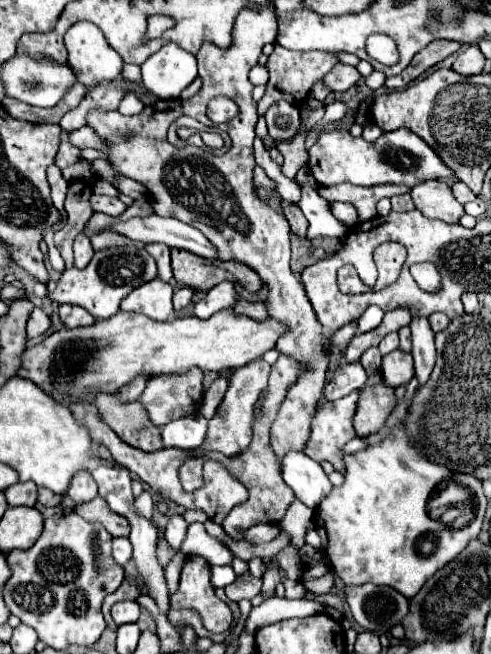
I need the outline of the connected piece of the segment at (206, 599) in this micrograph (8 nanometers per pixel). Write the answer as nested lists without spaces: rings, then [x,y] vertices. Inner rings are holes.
[[[187,556],[181,570],[179,590],[171,596],[171,608],[195,610],[203,618],[203,626],[215,634],[229,630],[233,620],[227,604],[215,596],[211,568],[201,556]]]

